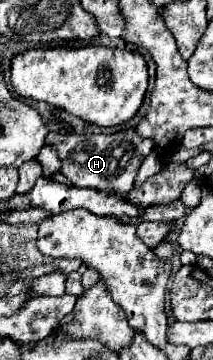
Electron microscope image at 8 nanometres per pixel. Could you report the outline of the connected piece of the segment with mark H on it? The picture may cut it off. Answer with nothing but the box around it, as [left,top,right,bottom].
[45,129,153,195]

